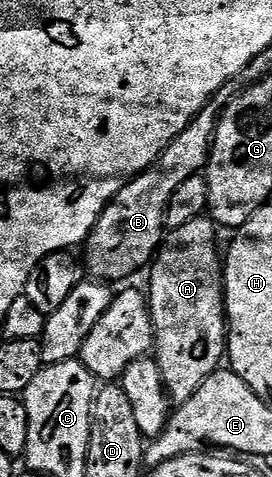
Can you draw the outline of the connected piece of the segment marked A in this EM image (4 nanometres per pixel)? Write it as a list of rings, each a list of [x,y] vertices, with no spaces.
[[[201,217],[182,225],[182,229],[168,231],[166,238],[151,264],[146,286],[148,310],[152,313],[154,328],[154,358],[164,390],[173,404],[181,405],[190,401],[200,386],[221,370],[228,350],[228,320],[224,305],[224,272],[222,251],[216,248],[217,224],[211,218]]]

